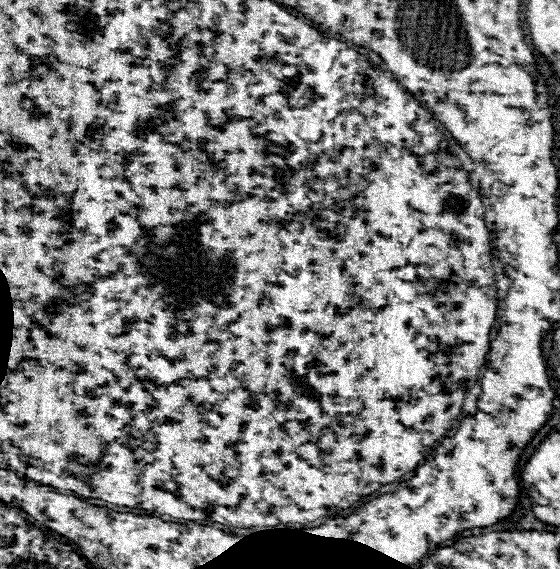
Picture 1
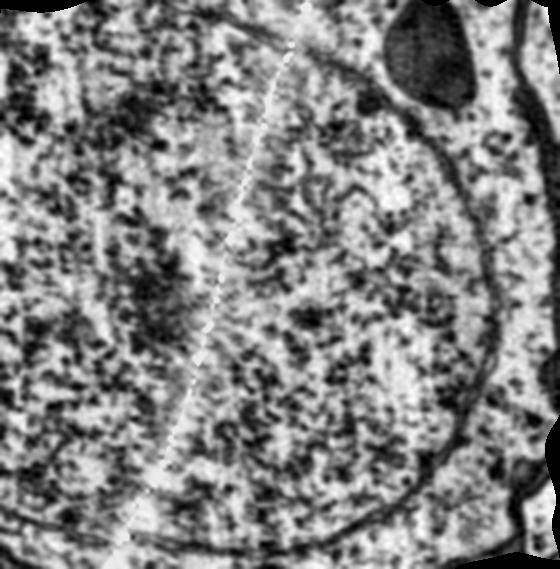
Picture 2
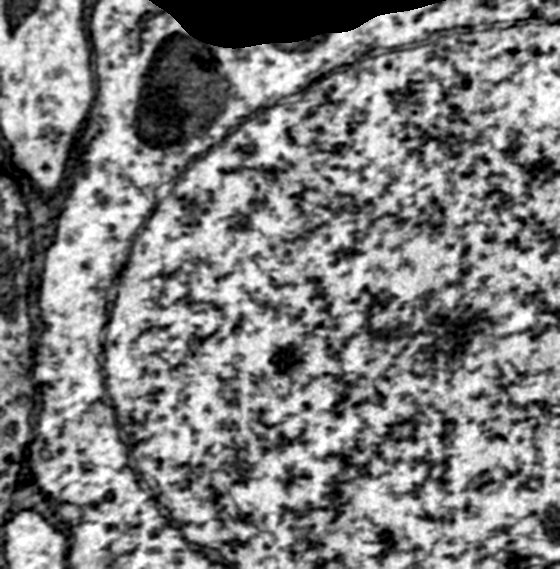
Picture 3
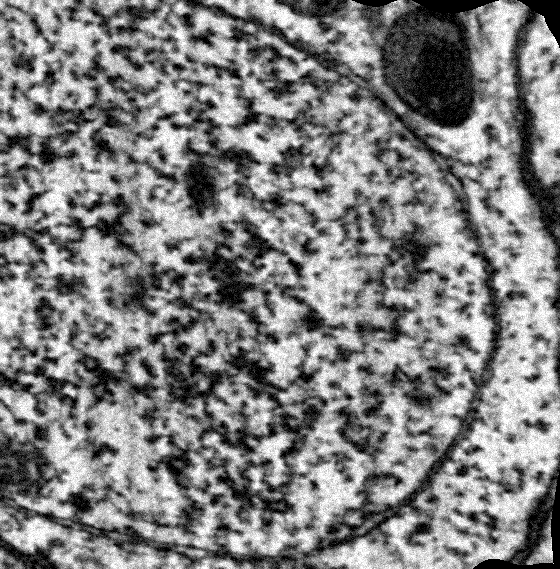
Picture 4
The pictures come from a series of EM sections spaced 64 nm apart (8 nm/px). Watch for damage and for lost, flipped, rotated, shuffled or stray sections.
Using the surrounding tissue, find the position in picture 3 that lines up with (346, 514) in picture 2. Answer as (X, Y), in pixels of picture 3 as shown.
(243, 554)

